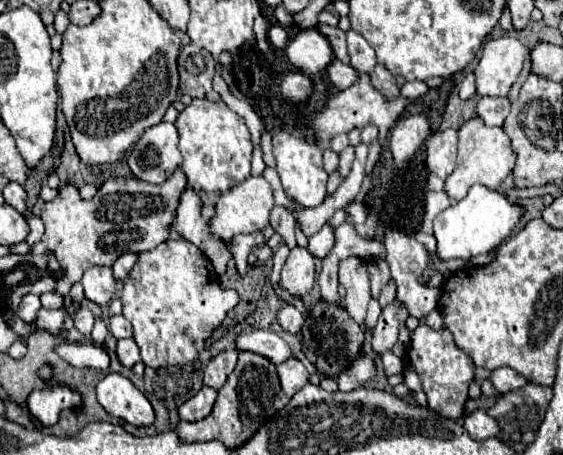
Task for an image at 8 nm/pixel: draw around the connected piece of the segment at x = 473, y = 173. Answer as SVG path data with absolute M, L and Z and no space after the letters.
M473 117L463 123L459 129L459 155L457 155L457 167L455 171L445 179L445 193L451 199L463 199L471 185L479 183L487 189L499 189L505 177L515 167L515 151L511 147L511 141L503 127L487 127L481 117Z

